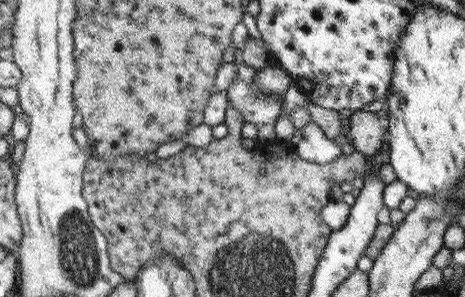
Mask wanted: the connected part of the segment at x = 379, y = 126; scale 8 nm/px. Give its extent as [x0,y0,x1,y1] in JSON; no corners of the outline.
[349,111,387,156]

